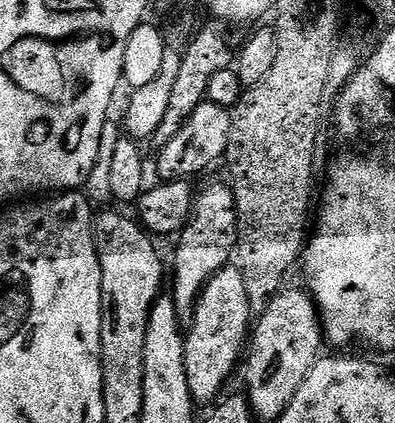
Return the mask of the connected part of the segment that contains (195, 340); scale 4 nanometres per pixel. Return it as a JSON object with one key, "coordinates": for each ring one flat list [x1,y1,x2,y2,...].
{"coordinates":[[237,267,217,271,199,296,195,317,185,333,185,375,189,379,191,398,200,406,210,406,220,400,227,380,244,360,252,329,253,314,241,271]]}

